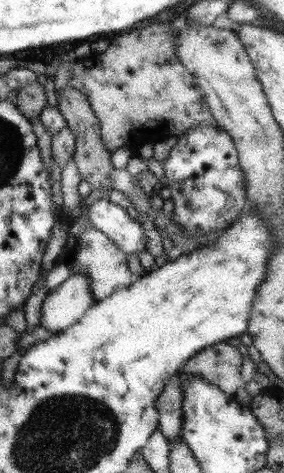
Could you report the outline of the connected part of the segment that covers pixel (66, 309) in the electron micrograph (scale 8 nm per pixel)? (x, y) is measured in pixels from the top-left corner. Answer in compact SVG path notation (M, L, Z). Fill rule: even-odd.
M75 273L54 291L47 293L41 306L39 325L59 334L81 319L94 302L89 277Z

